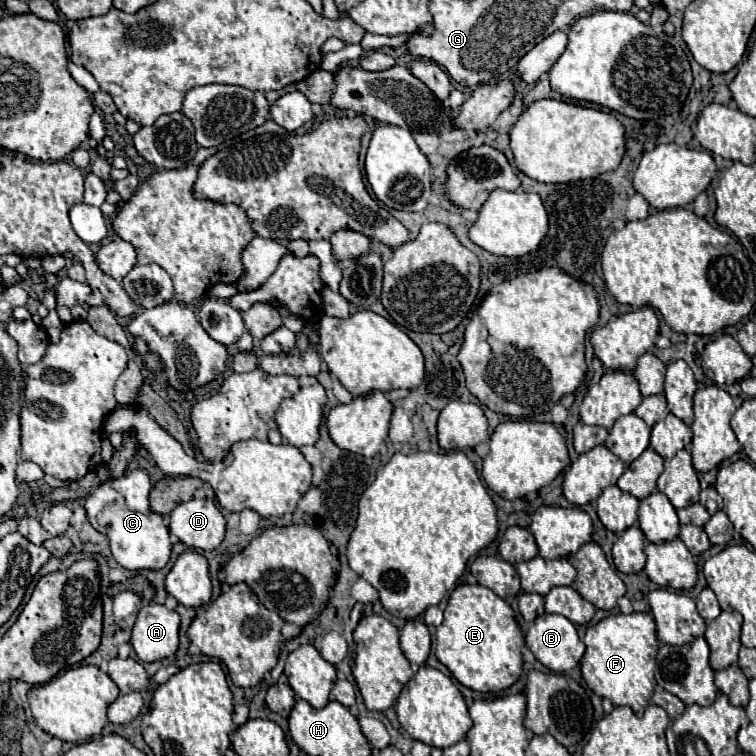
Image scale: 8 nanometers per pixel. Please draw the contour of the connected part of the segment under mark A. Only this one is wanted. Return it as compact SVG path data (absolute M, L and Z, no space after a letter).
M159 603L141 607L133 625L131 643L141 661L173 657L179 647L179 613Z

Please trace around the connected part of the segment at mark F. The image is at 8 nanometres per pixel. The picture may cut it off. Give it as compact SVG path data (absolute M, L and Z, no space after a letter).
M649 613L609 615L595 627L589 627L583 639L587 651L581 659L581 673L595 695L609 699L613 705L627 705L637 717L643 715L655 689L659 641L655 623Z

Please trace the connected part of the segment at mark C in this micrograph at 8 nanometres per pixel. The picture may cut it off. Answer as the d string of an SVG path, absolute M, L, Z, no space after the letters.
M141 469L125 473L121 479L109 479L95 487L85 499L85 511L91 525L109 537L109 547L119 565L131 571L161 569L171 555L171 533L163 515L157 515L149 503L151 481Z

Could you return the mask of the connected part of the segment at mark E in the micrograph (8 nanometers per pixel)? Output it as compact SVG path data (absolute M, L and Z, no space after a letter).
M459 585L447 603L445 619L437 627L437 659L451 675L473 691L503 691L521 675L521 649L525 637L515 621L513 609L483 585Z

